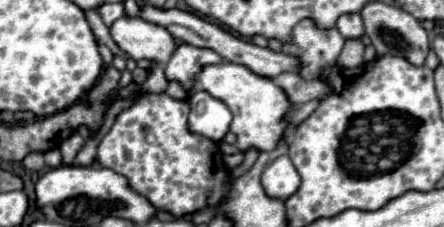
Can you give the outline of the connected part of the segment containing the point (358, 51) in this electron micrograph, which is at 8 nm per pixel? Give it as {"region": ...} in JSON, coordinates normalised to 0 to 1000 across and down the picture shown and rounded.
{"region":[[[779,172],[761,278],[770,295],[811,295],[820,278],[820,189],[811,172]]]}

